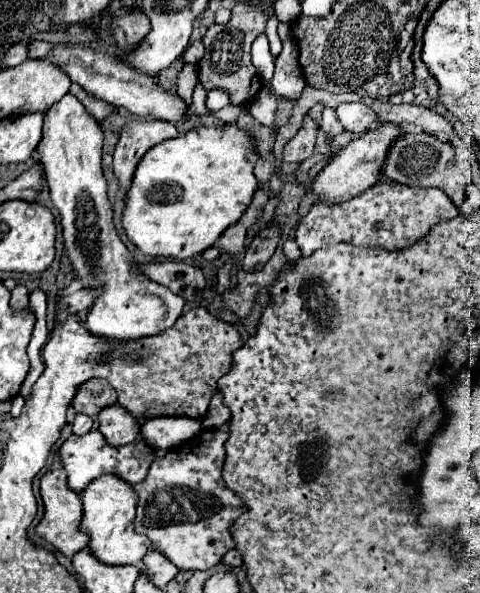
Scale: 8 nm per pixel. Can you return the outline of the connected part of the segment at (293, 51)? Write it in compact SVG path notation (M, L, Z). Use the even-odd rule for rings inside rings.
M280 23L278 31L280 31L280 39L284 43L284 49L276 57L276 71L274 71L274 77L270 79L268 91L274 97L294 101L300 97L302 89L306 87L306 79L304 79L302 67L298 63L298 49L290 35L290 25Z

